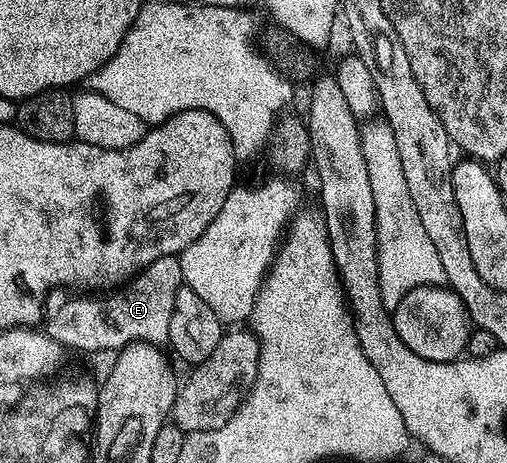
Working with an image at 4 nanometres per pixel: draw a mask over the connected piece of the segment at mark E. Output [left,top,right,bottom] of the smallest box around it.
[44,254,182,354]

